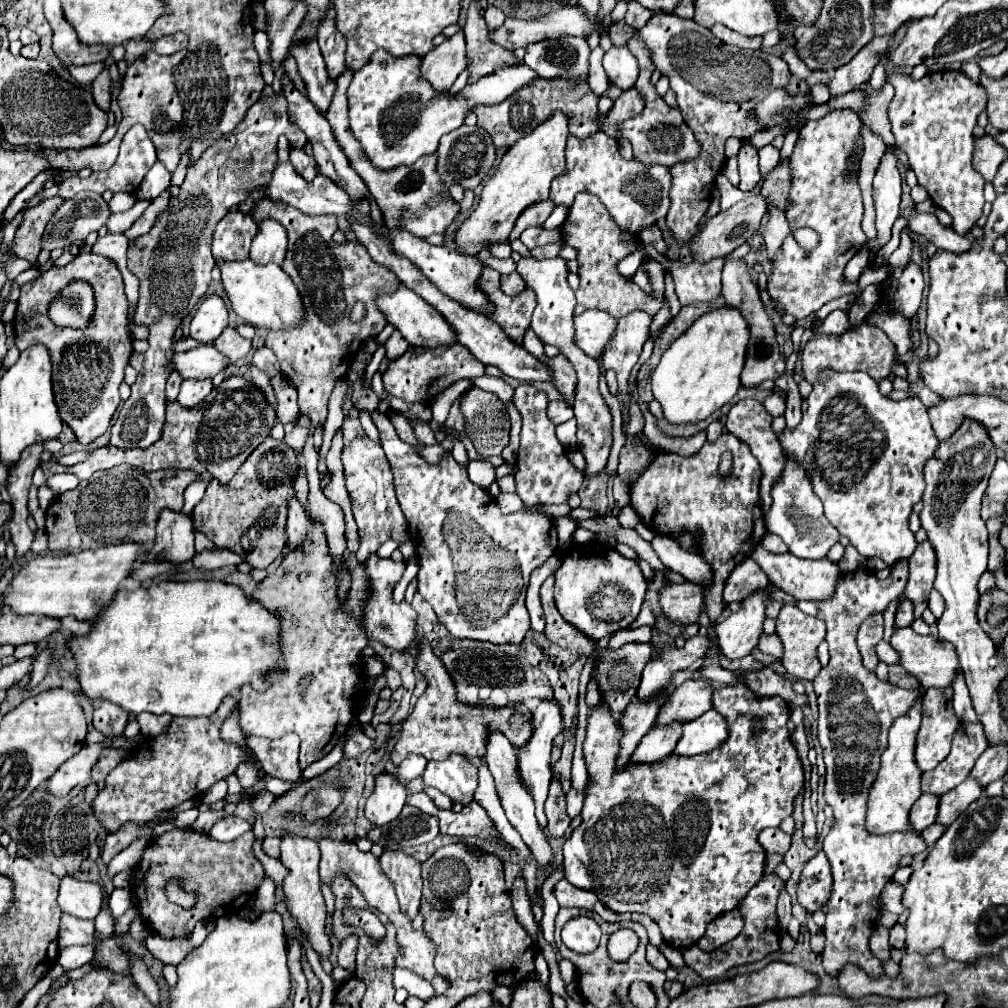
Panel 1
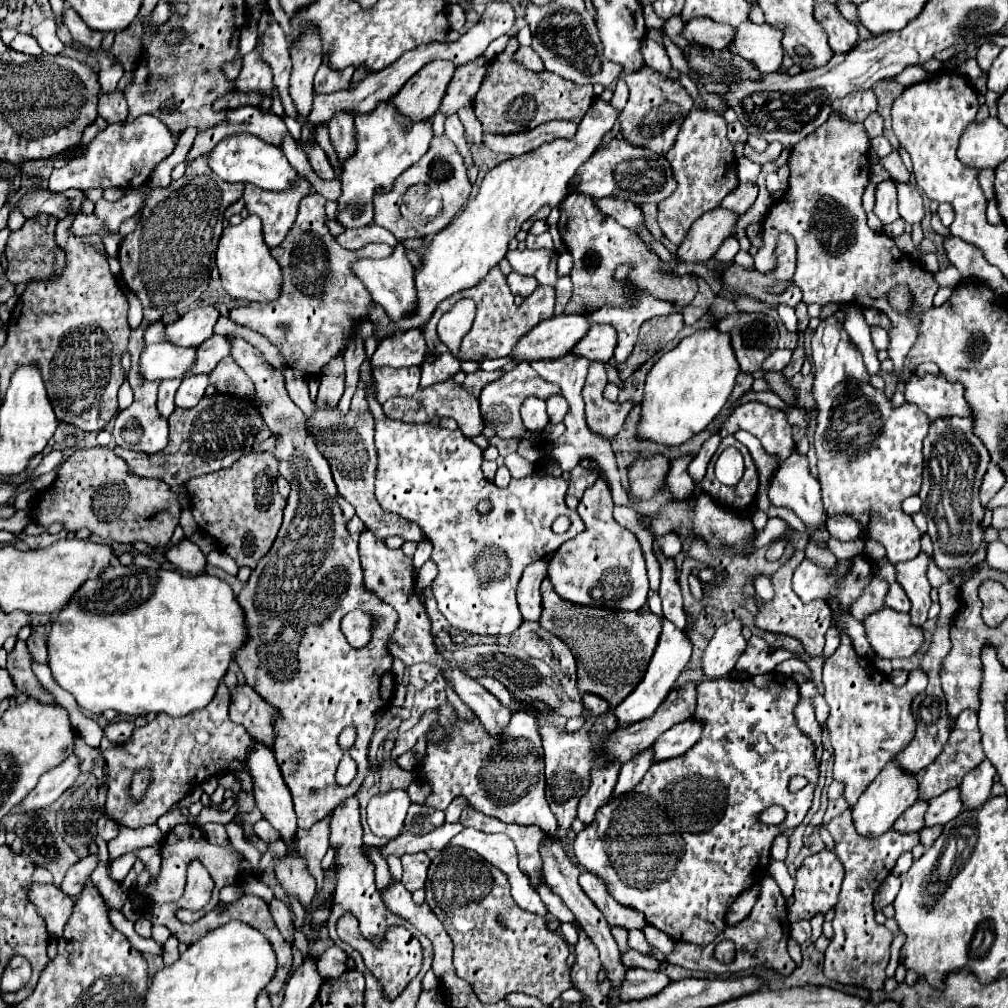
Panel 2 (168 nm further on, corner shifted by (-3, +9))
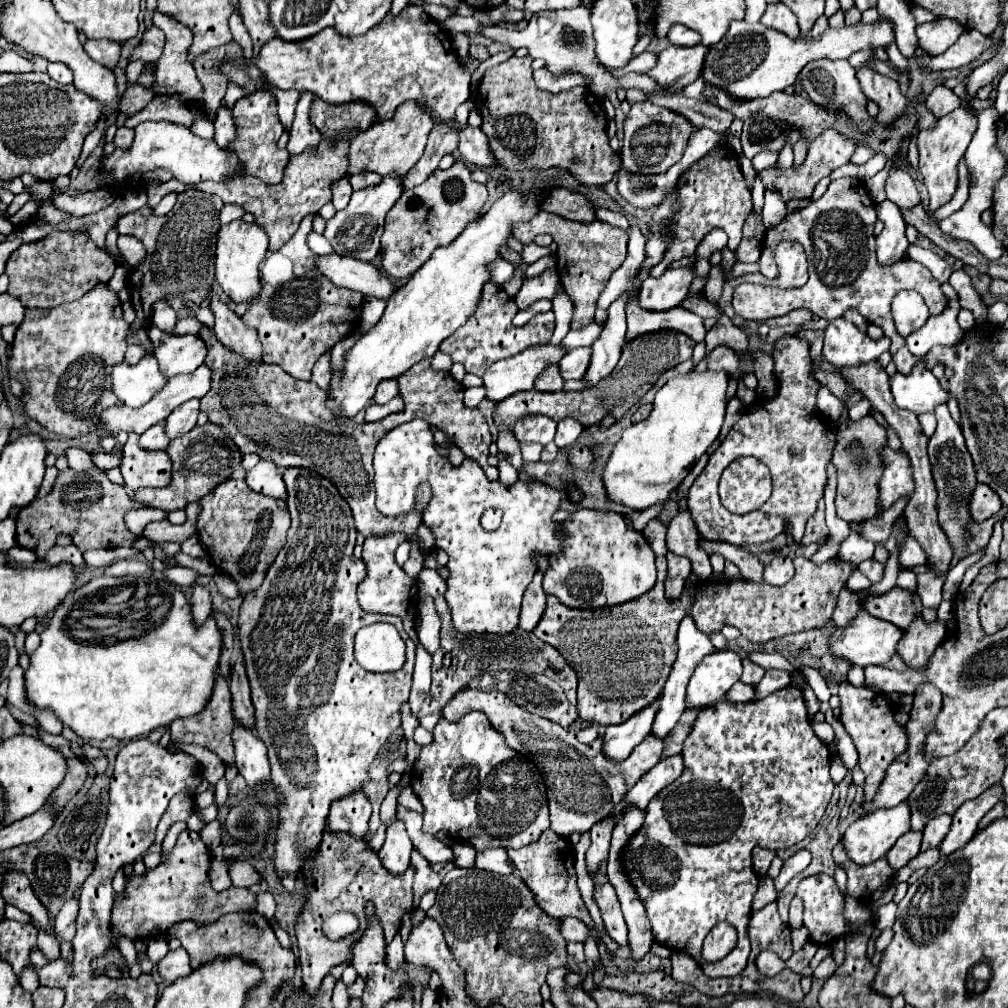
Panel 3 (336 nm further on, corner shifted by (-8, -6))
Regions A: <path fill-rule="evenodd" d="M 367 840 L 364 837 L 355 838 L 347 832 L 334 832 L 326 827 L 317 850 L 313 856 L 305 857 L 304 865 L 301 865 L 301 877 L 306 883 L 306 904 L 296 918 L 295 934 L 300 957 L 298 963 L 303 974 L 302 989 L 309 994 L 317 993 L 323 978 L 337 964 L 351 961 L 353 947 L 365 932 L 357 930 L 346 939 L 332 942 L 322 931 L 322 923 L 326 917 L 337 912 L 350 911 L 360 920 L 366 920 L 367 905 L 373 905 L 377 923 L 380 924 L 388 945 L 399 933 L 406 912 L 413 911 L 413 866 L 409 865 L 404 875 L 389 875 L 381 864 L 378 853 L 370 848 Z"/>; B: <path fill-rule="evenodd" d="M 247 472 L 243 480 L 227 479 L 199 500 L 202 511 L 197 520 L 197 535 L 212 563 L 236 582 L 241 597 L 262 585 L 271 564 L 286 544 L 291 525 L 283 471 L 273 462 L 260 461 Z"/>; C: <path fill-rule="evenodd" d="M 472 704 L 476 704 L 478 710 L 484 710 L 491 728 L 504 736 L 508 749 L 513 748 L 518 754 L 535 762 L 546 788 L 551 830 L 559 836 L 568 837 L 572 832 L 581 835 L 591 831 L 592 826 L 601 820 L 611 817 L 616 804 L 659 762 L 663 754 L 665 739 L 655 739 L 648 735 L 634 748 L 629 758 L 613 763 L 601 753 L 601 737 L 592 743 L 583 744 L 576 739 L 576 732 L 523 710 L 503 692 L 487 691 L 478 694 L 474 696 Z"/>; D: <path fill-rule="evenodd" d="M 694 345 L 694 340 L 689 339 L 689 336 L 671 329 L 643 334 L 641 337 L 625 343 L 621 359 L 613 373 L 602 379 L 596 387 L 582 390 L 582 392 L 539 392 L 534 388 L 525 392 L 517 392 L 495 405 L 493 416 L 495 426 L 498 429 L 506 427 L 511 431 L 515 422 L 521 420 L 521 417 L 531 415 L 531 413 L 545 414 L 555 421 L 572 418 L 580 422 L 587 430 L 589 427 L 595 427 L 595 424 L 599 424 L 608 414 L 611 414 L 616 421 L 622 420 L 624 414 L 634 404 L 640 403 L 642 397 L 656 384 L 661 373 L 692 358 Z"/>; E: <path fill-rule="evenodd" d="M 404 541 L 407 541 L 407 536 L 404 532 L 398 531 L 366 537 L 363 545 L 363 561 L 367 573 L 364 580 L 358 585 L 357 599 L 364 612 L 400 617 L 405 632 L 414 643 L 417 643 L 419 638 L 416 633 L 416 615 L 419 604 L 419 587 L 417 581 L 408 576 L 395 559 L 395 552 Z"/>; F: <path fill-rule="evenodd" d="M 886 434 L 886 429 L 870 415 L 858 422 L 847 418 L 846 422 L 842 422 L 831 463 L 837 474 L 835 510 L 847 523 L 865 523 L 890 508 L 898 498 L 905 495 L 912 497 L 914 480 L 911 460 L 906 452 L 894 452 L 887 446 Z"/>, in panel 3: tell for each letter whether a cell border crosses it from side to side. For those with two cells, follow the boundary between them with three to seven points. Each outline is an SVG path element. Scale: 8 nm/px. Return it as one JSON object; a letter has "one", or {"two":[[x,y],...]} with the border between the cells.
{"A":"one","B":{"two":[[243,479],[253,491],[284,499]]},"C":"one","D":"one","E":"one","F":{"two":[[886,444],[882,448],[883,472],[878,484],[878,507],[881,510]]}}

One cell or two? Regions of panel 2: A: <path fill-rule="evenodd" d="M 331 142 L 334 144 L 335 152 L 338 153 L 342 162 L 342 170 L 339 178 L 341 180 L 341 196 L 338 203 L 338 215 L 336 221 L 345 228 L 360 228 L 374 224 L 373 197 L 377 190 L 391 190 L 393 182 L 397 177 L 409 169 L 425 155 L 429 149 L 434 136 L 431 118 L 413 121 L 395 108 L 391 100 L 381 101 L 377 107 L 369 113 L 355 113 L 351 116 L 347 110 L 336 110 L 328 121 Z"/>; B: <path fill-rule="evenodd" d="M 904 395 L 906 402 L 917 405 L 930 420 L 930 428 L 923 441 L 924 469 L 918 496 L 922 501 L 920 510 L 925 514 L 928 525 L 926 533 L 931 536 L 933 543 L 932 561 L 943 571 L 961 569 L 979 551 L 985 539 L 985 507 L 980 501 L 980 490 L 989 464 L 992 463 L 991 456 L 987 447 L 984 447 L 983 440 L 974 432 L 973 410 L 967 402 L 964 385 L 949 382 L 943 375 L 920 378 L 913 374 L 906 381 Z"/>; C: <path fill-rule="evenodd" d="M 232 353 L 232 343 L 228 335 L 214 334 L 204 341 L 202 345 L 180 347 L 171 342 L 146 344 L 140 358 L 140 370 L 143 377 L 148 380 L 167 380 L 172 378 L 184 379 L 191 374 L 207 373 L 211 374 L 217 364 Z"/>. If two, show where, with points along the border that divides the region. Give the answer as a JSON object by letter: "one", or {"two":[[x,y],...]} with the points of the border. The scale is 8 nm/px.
{"A":{"two":[[354,116],[352,151],[342,162]]},"B":{"two":[[972,418],[947,417],[930,422]]},"C":{"two":[[198,346],[197,357],[186,375]]}}

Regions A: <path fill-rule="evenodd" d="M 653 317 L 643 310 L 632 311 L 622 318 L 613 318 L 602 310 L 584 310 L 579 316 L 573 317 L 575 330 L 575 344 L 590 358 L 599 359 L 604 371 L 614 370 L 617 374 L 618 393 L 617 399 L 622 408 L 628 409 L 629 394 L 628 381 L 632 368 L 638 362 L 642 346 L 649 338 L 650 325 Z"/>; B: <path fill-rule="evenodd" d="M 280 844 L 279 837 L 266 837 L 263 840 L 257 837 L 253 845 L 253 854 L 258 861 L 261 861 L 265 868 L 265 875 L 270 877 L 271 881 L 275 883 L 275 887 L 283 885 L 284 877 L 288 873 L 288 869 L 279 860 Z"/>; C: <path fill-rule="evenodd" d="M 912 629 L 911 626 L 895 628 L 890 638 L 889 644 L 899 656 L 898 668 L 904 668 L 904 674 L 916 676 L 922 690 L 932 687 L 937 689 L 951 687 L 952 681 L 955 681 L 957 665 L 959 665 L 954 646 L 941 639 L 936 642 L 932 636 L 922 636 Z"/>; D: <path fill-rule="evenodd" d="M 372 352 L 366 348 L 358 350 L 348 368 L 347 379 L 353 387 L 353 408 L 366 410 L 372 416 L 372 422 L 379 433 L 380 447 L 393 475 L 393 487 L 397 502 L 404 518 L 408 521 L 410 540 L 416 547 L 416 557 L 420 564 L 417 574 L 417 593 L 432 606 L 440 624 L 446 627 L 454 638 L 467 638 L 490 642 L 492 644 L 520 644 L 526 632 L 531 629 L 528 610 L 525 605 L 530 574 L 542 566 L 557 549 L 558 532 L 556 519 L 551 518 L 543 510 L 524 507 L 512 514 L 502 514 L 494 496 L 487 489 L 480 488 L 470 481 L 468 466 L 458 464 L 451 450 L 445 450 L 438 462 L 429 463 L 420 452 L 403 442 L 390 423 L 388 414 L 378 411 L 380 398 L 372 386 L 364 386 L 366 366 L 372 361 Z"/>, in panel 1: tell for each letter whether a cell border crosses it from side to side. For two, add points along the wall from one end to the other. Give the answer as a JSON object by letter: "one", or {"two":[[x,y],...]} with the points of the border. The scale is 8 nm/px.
{"A":{"two":[[618,319],[615,330],[603,347],[602,352],[598,356],[599,358]]},"B":{"two":[[262,840],[260,848],[267,855],[278,859]]},"C":"one","D":"one"}

